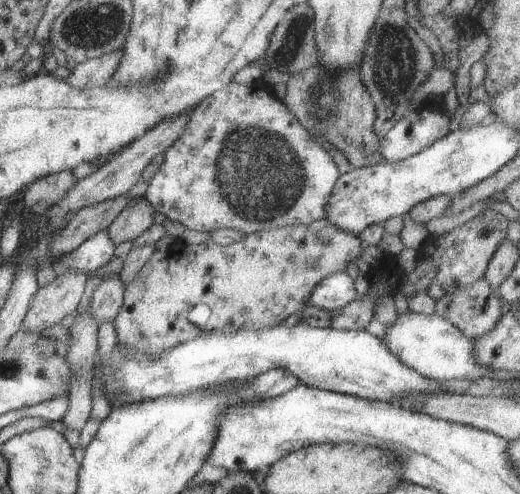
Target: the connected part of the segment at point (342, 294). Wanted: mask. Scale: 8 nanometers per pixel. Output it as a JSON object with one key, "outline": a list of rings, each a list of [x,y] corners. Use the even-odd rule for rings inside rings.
{"outline":[[[346,272],[329,275],[311,293],[310,304],[324,311],[337,311],[356,298],[354,281]]]}

